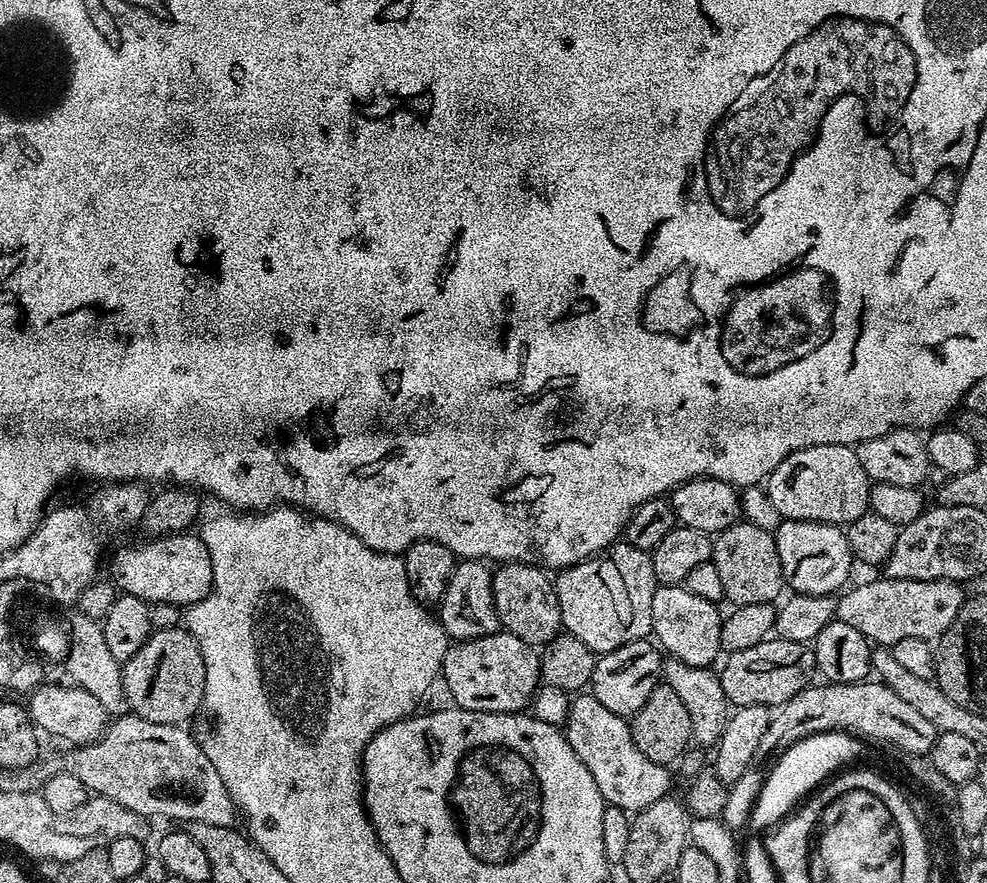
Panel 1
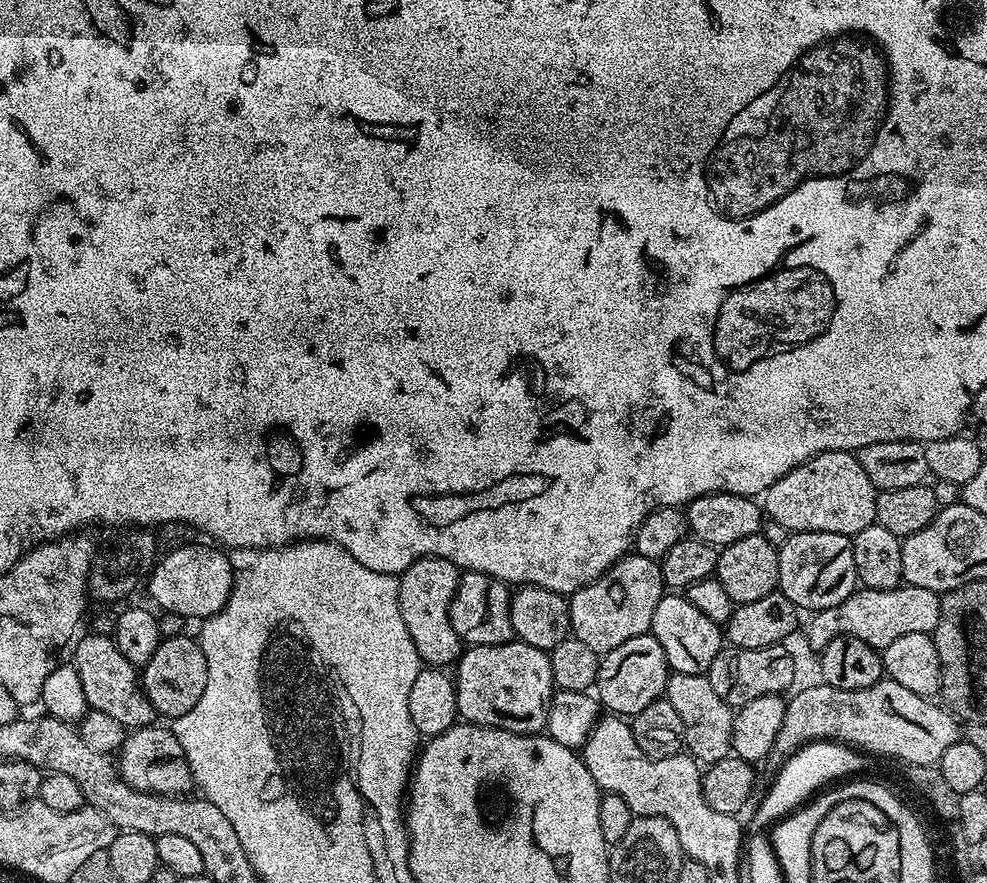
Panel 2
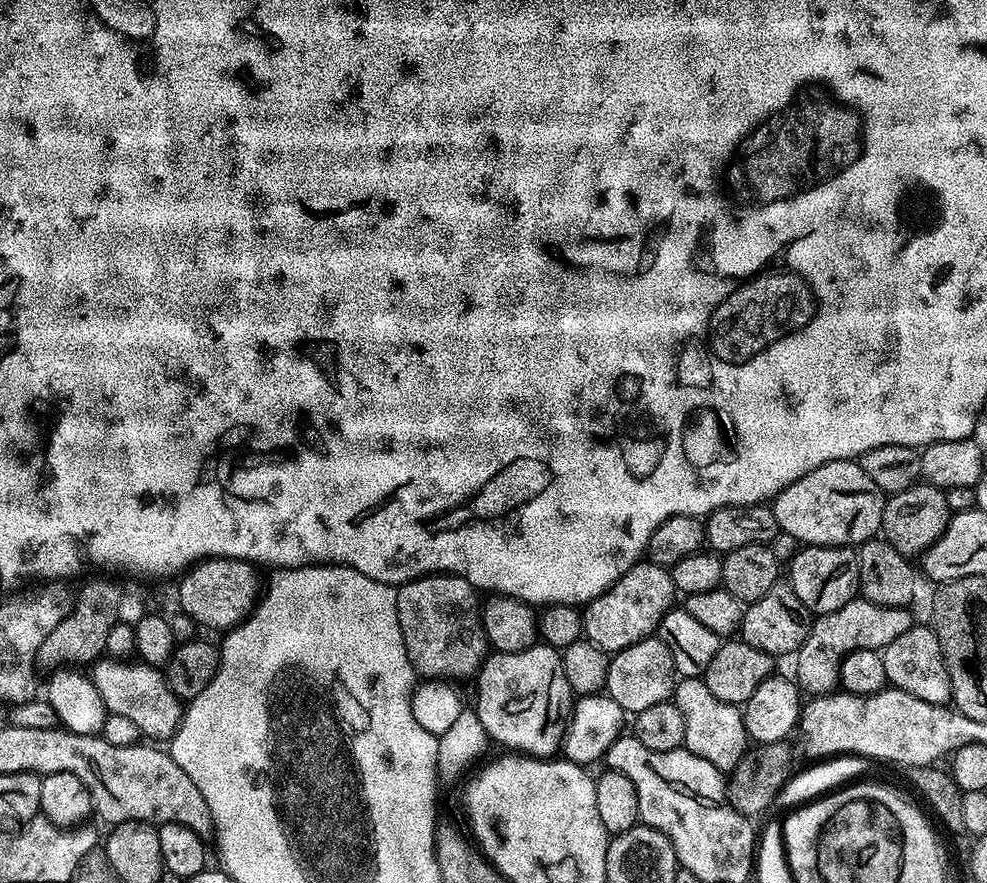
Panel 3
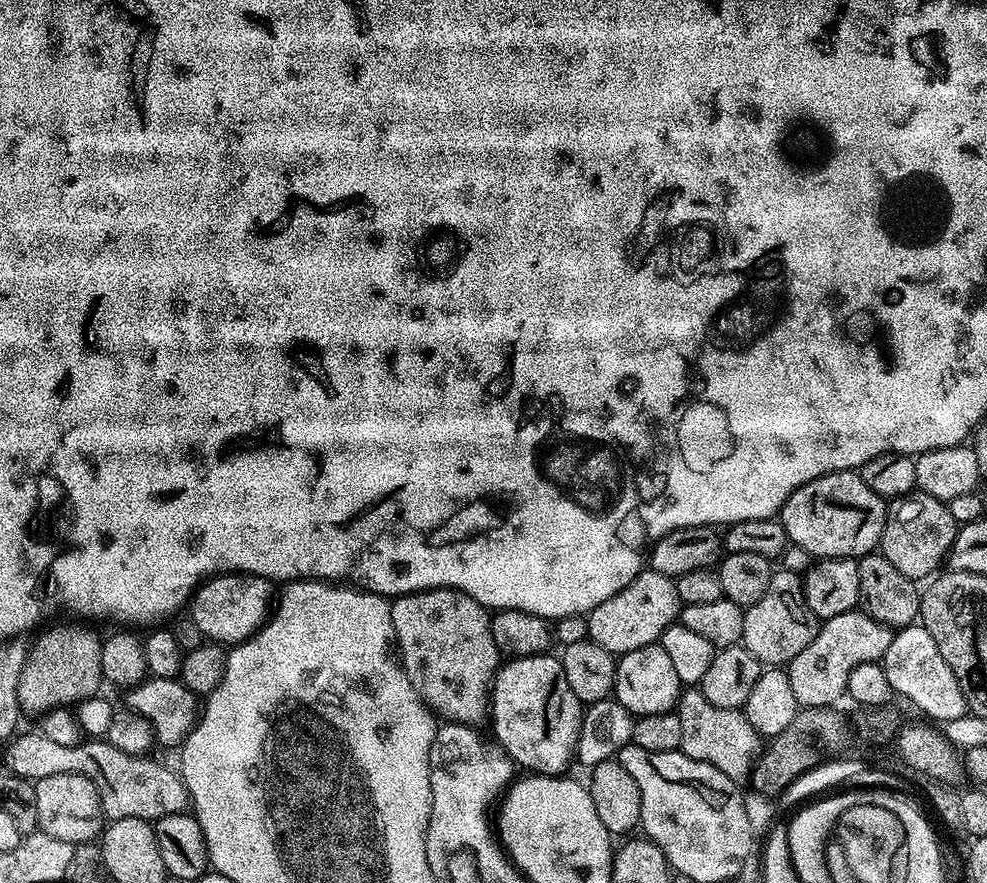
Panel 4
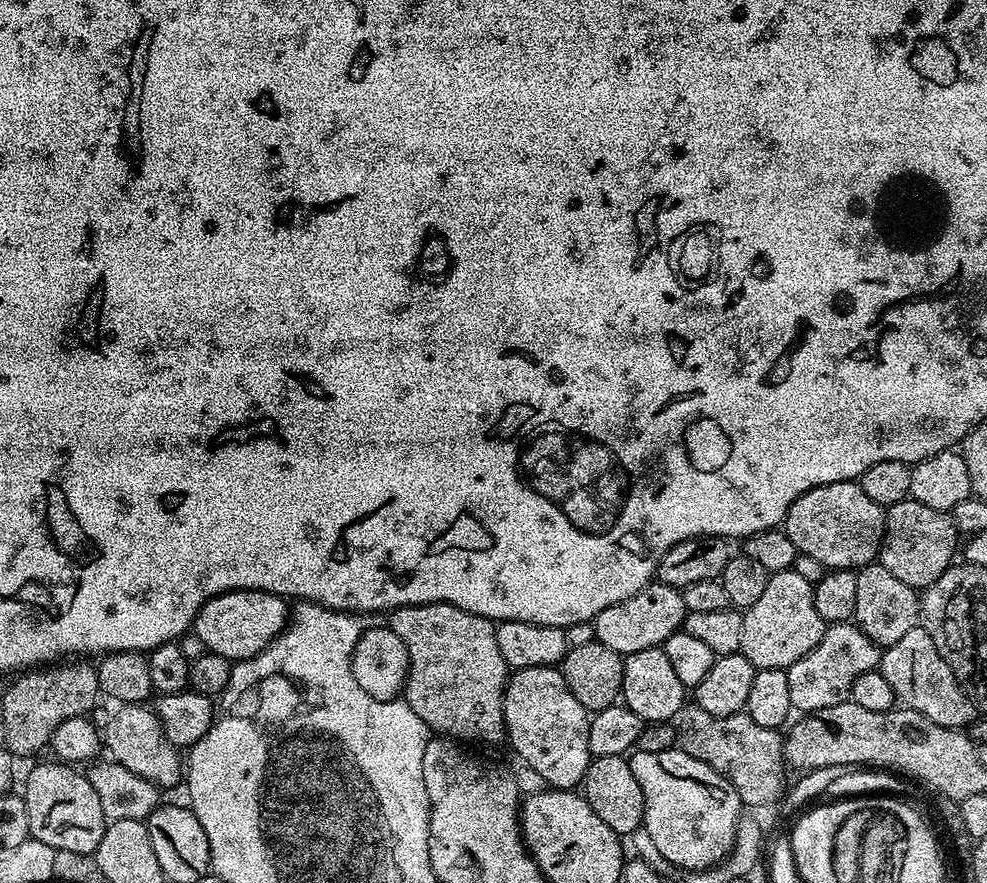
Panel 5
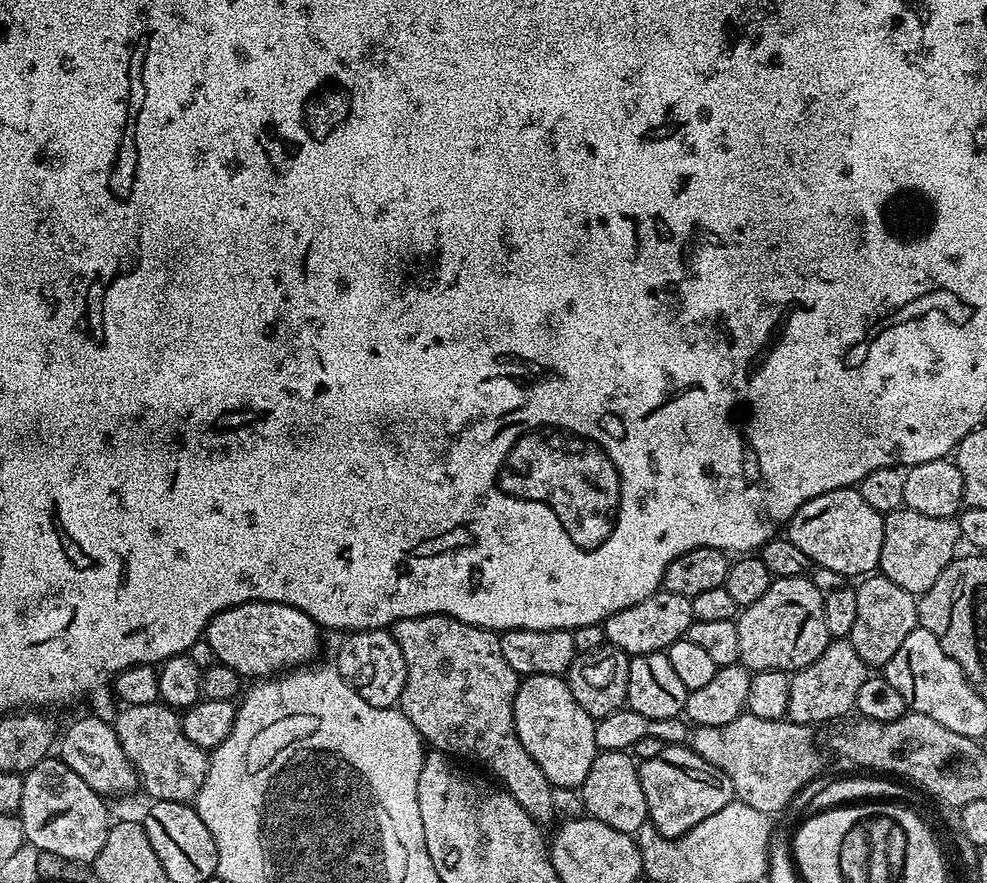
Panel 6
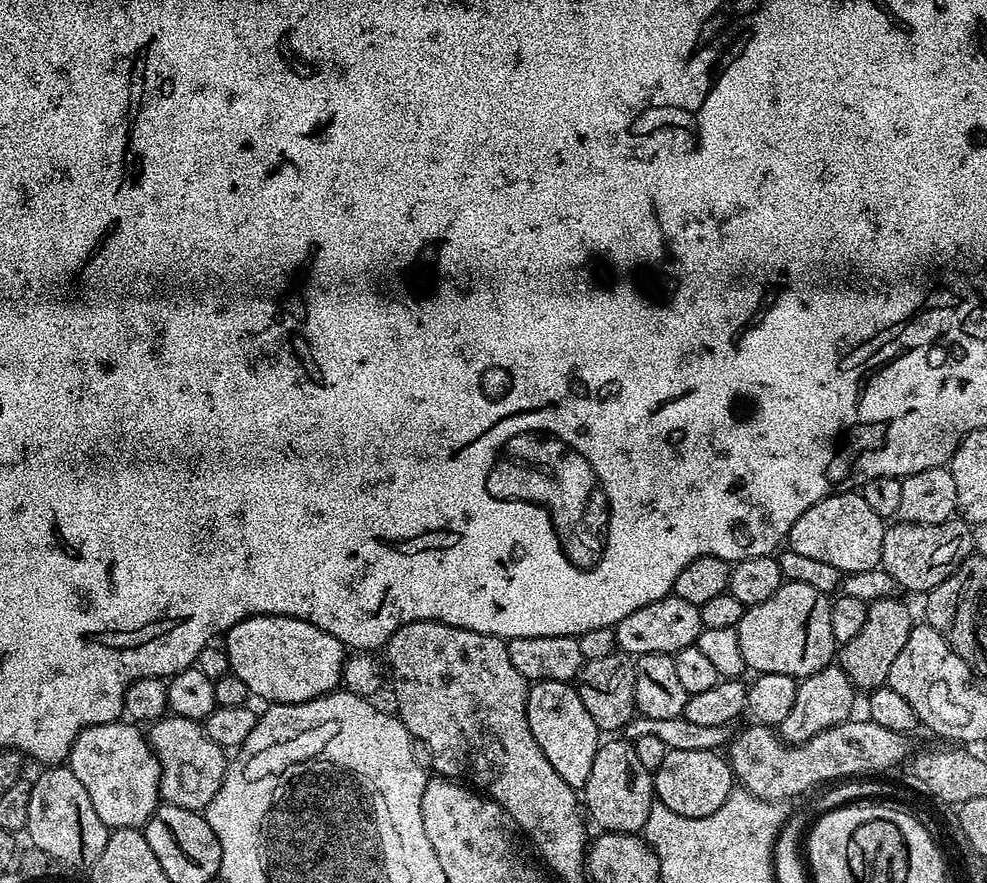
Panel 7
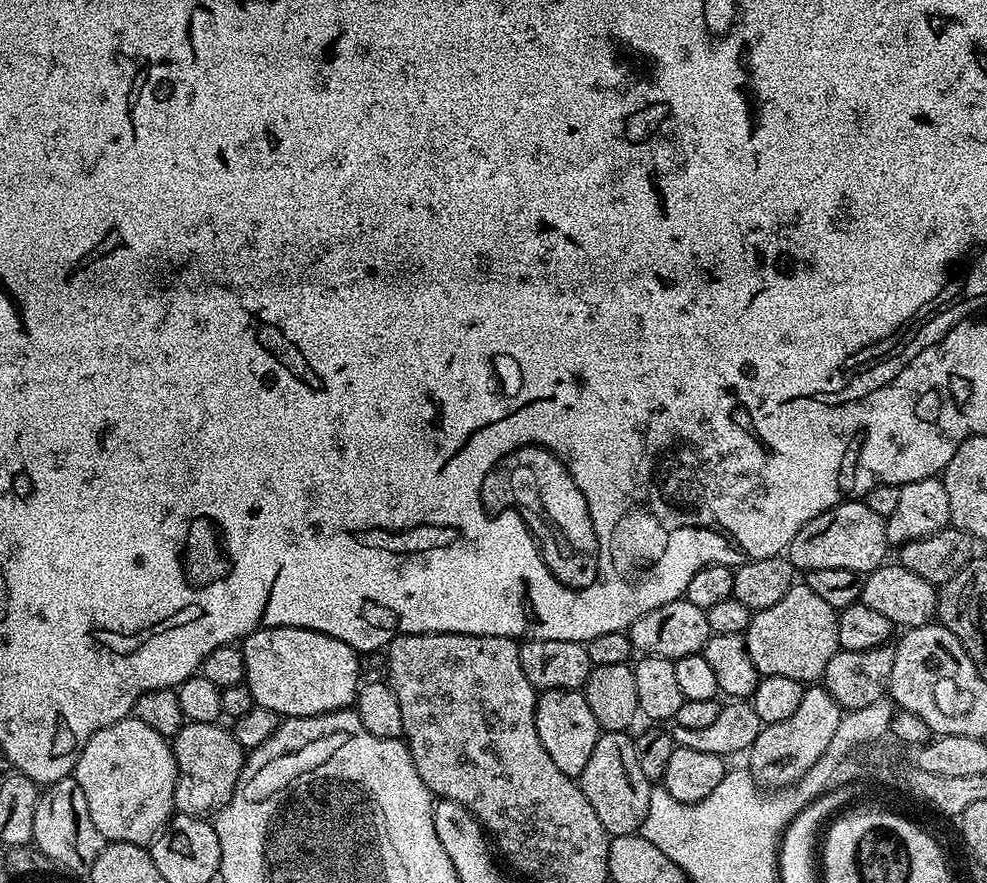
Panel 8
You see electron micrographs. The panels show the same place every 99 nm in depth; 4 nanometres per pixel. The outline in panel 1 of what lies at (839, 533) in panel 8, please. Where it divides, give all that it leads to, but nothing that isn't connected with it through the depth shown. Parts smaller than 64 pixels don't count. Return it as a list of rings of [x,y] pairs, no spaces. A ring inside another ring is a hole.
[[[822,444],[816,446],[810,446],[809,448],[799,448],[797,452],[792,452],[786,458],[782,458],[782,462],[778,462],[776,469],[768,475],[766,481],[766,491],[770,498],[770,501],[774,502],[775,509],[778,510],[778,514],[786,520],[810,520],[812,522],[822,522],[823,524],[835,524],[837,526],[847,526],[853,524],[857,518],[863,514],[863,512],[869,511],[868,506],[868,490],[870,487],[870,481],[866,470],[862,470],[862,462],[858,462],[858,454],[855,447],[847,444]]]

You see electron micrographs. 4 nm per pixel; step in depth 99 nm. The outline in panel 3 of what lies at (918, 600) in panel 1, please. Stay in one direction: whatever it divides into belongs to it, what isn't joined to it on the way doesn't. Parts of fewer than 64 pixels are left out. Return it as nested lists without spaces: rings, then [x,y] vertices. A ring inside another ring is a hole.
[[[857,598],[846,602],[833,612],[817,615],[808,625],[808,633],[802,646],[794,653],[796,673],[794,679],[805,693],[813,697],[831,693],[840,678],[840,663],[859,648],[883,650],[898,634],[906,634],[914,626],[909,609],[894,606],[878,606],[874,602]]]

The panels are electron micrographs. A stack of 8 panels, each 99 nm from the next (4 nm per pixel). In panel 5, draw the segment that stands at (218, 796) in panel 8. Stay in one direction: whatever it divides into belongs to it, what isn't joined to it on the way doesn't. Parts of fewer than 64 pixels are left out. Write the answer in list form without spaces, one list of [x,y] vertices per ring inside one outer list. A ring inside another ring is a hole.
[[[147,703],[142,704],[125,704],[117,707],[116,717],[112,720],[108,732],[106,728],[106,740],[108,736],[108,748],[111,759],[115,763],[126,766],[126,770],[130,770],[134,774],[138,774],[142,778],[146,778],[151,784],[159,786],[161,789],[167,790],[172,788],[176,783],[182,780],[182,752],[177,745],[172,744],[170,738],[164,733],[164,727],[155,711]]]

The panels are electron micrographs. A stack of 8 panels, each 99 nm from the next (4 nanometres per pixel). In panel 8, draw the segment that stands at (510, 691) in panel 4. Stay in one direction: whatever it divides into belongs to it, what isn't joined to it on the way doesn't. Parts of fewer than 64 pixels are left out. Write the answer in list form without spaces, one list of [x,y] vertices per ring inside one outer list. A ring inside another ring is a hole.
[[[550,688],[537,695],[536,729],[538,738],[542,738],[542,746],[546,746],[546,754],[550,754],[558,770],[573,778],[580,777],[586,770],[586,764],[594,754],[594,746],[602,731],[594,713],[590,711],[583,691],[575,688]]]

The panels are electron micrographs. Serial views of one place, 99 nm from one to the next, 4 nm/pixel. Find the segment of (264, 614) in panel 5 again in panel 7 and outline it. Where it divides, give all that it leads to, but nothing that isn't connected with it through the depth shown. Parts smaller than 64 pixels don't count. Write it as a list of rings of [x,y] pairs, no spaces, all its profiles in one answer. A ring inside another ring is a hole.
[[[248,616],[226,633],[226,647],[231,675],[246,682],[253,697],[261,696],[272,704],[301,704],[326,696],[341,687],[346,661],[346,648],[326,630],[293,616]]]

